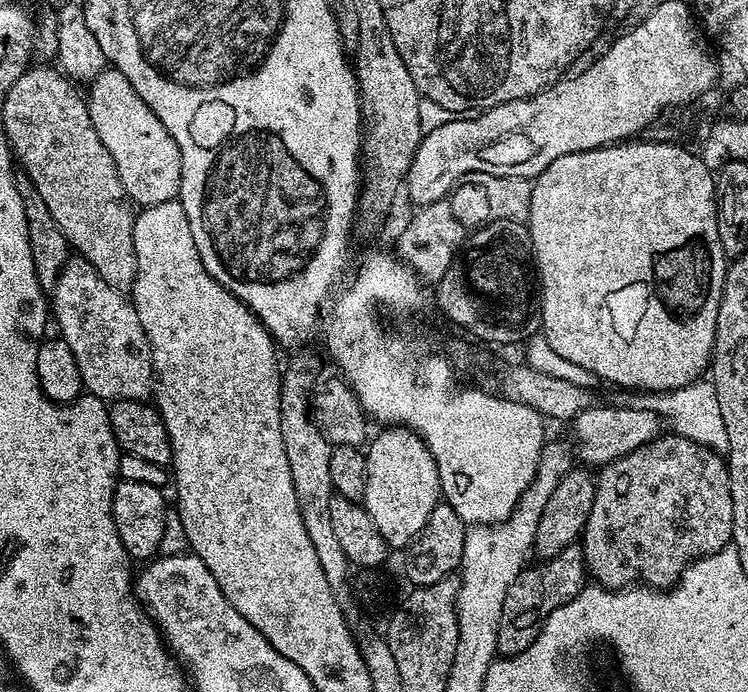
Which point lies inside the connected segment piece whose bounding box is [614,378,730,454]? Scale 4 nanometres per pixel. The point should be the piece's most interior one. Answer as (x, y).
(692, 411)

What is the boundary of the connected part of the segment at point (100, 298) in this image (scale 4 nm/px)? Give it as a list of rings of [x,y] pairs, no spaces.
[[[73,255],[58,274],[58,282],[50,289],[50,312],[54,324],[60,327],[59,335],[74,353],[74,362],[78,362],[78,374],[85,389],[99,400],[141,400],[147,401],[154,392],[154,373],[152,370],[152,351],[138,322],[136,308],[131,299],[121,289],[110,286],[94,266],[82,256]]]

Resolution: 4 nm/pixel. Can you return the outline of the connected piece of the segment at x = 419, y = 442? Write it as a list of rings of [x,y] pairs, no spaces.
[[[384,426],[379,431],[366,444],[366,494],[362,503],[389,549],[404,550],[426,526],[430,510],[441,503],[438,466],[426,442],[416,433],[403,426]]]

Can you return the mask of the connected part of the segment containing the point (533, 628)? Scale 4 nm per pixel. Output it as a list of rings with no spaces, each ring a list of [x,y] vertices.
[[[579,547],[567,548],[554,558],[534,564],[525,567],[518,578],[514,578],[510,590],[506,590],[506,602],[502,602],[502,618],[498,618],[496,643],[496,651],[501,657],[522,654],[522,650],[526,650],[526,646],[538,638],[548,615],[558,606],[566,606],[566,602],[570,602],[586,587],[586,569]]]

